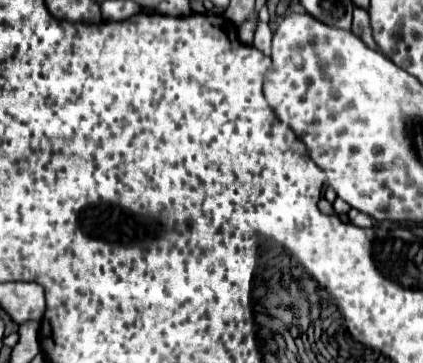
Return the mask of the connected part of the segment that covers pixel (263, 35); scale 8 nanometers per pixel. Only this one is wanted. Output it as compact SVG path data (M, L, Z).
M263 23L257 25L257 31L255 31L255 41L253 45L257 45L265 55L269 55L269 41L271 41L271 29L267 29Z

